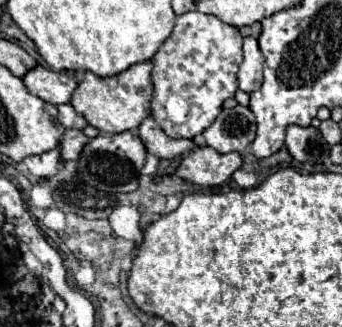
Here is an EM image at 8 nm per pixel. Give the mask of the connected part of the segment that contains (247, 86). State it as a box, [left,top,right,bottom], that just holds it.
[238,36,264,94]

